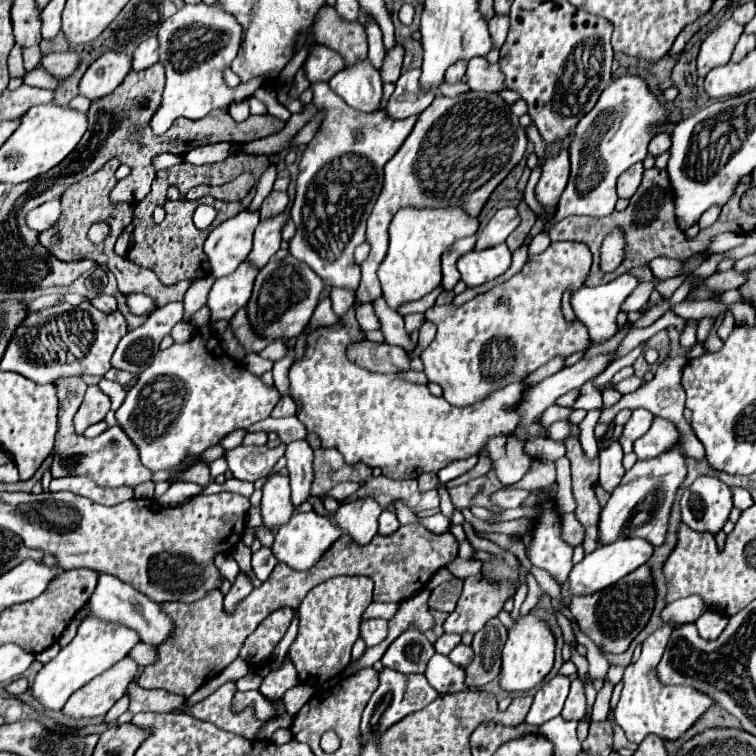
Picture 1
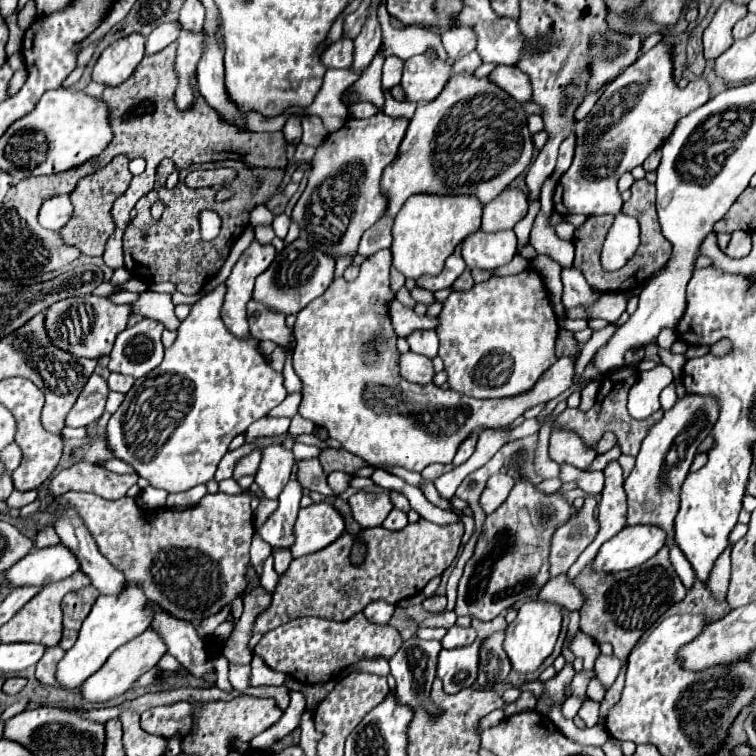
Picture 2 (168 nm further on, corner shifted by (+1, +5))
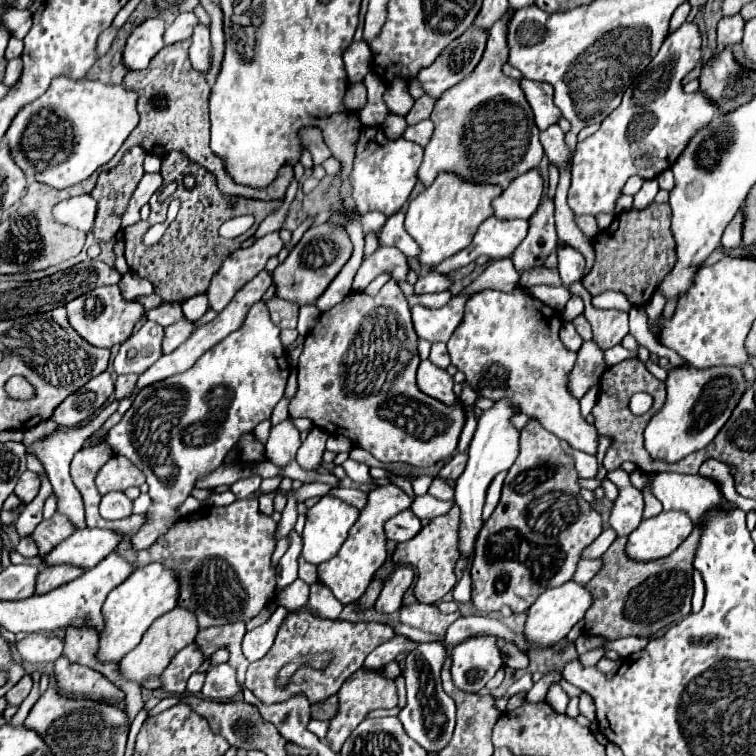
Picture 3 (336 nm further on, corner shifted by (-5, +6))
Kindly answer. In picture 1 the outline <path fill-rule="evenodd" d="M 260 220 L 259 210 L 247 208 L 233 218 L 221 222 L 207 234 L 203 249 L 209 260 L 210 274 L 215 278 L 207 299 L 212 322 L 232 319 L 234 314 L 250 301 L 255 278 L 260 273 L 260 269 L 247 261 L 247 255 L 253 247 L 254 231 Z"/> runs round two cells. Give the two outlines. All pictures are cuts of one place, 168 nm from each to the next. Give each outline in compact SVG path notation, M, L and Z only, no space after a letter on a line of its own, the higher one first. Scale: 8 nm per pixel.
M247 208L211 229L203 249L213 278L233 274L247 260L253 247L254 231L260 220L259 210Z
M244 260L233 274L215 279L208 294L207 306L211 321L229 320L250 301L258 267Z

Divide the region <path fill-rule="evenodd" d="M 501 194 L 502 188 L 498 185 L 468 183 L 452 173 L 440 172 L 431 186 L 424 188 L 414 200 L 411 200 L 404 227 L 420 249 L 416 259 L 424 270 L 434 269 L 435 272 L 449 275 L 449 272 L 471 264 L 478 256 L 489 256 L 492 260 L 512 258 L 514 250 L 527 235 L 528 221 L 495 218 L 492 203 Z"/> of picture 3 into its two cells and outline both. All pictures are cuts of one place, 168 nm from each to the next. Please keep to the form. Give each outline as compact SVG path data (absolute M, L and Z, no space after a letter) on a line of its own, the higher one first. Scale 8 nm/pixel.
M440 172L431 186L411 200L404 227L420 249L416 259L424 270L435 270L438 264L467 248L479 225L494 216L492 203L501 194L502 188L498 185L468 183L452 173Z
M490 216L479 225L471 244L438 264L435 272L449 275L449 272L471 264L478 256L489 256L492 260L510 259L527 232L526 220L498 220L495 216Z

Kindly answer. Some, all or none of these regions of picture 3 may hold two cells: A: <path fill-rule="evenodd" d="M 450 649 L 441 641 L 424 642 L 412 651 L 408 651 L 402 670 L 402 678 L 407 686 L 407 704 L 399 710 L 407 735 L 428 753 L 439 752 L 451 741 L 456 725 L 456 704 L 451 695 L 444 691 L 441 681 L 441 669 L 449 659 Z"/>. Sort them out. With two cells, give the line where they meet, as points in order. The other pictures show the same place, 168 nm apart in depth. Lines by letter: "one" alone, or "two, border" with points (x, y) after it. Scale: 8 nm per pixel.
A: one

